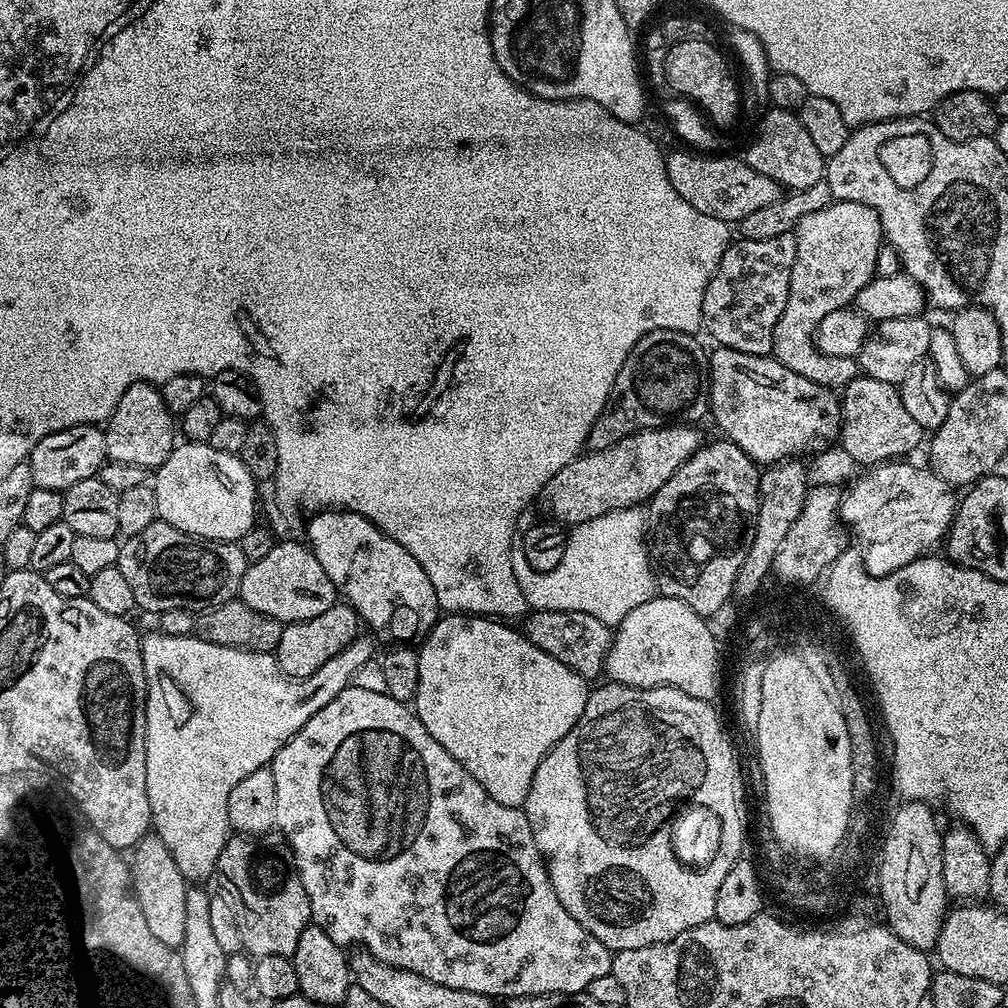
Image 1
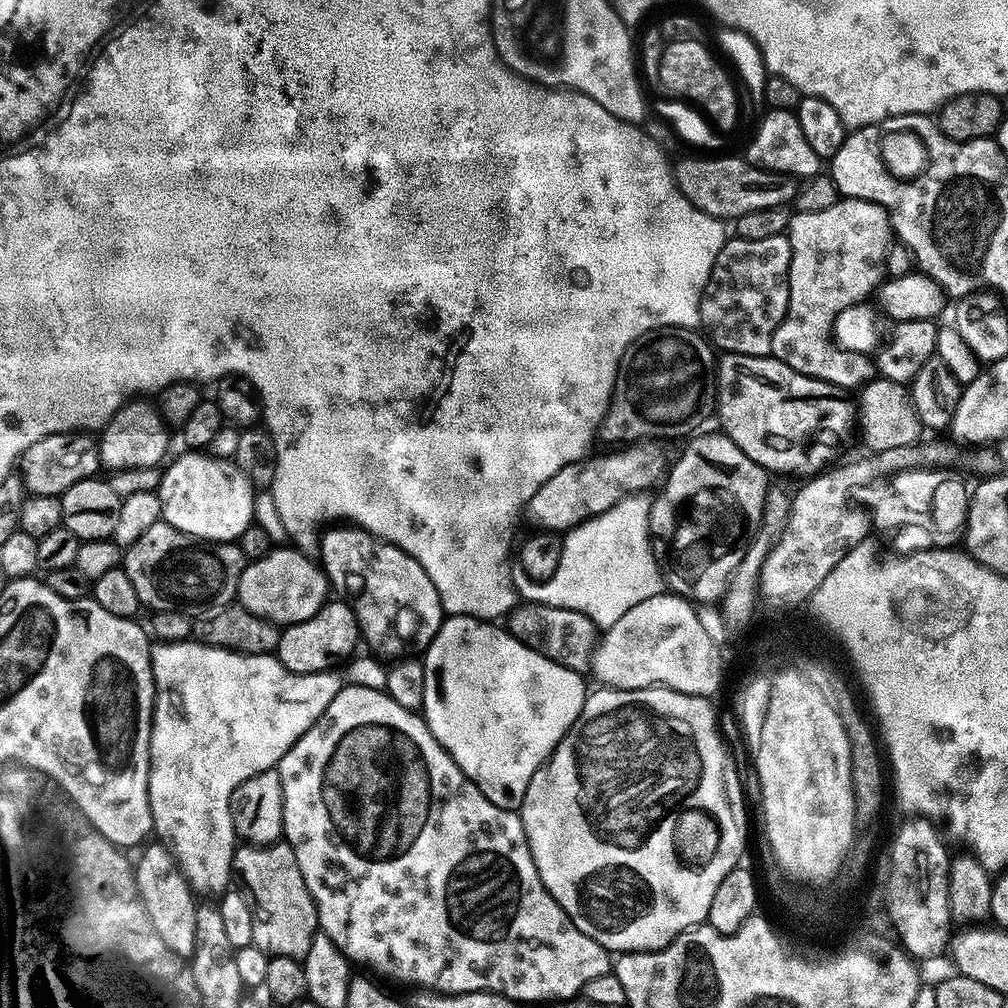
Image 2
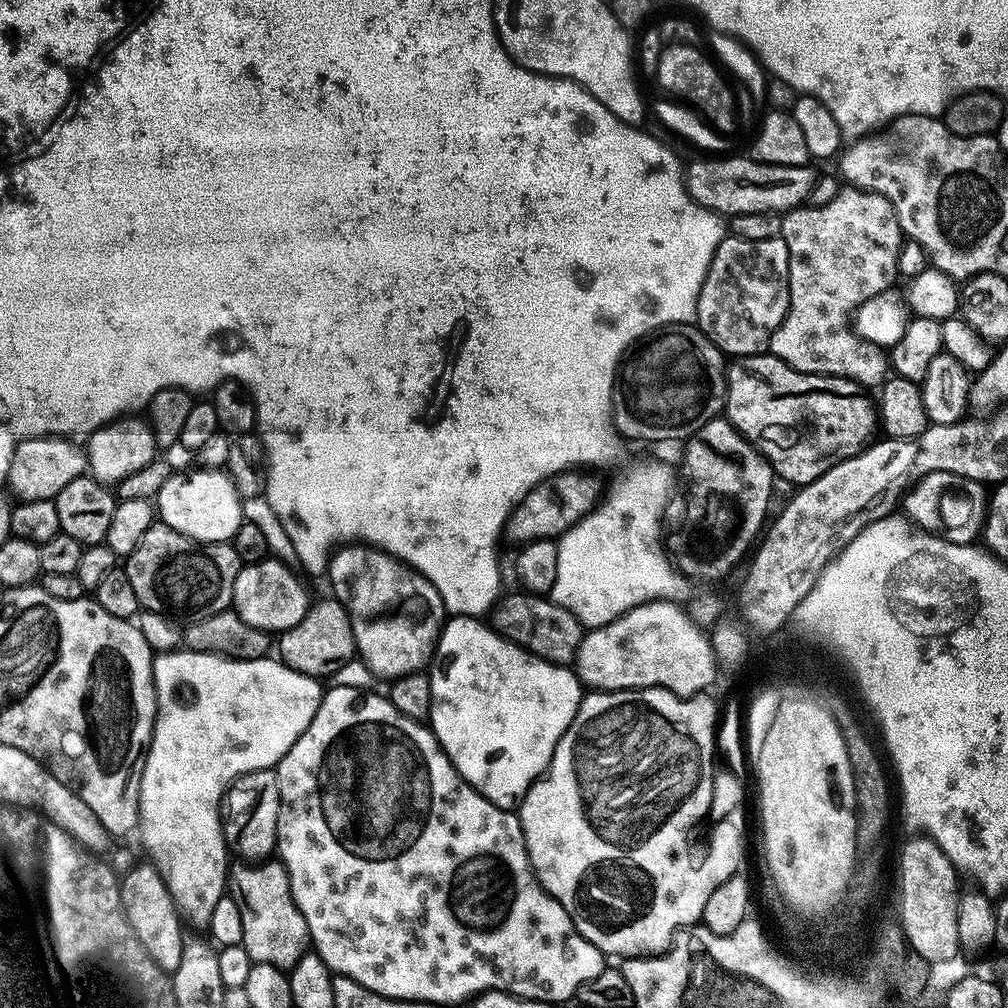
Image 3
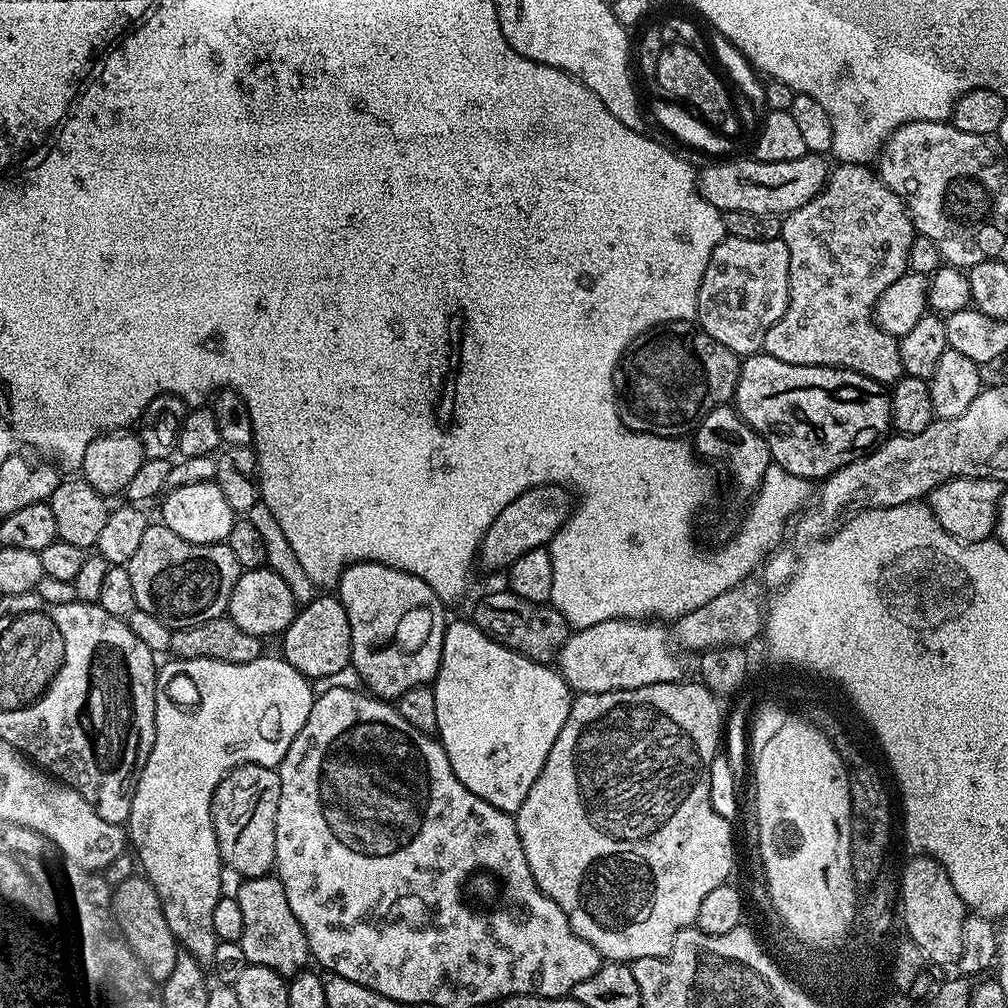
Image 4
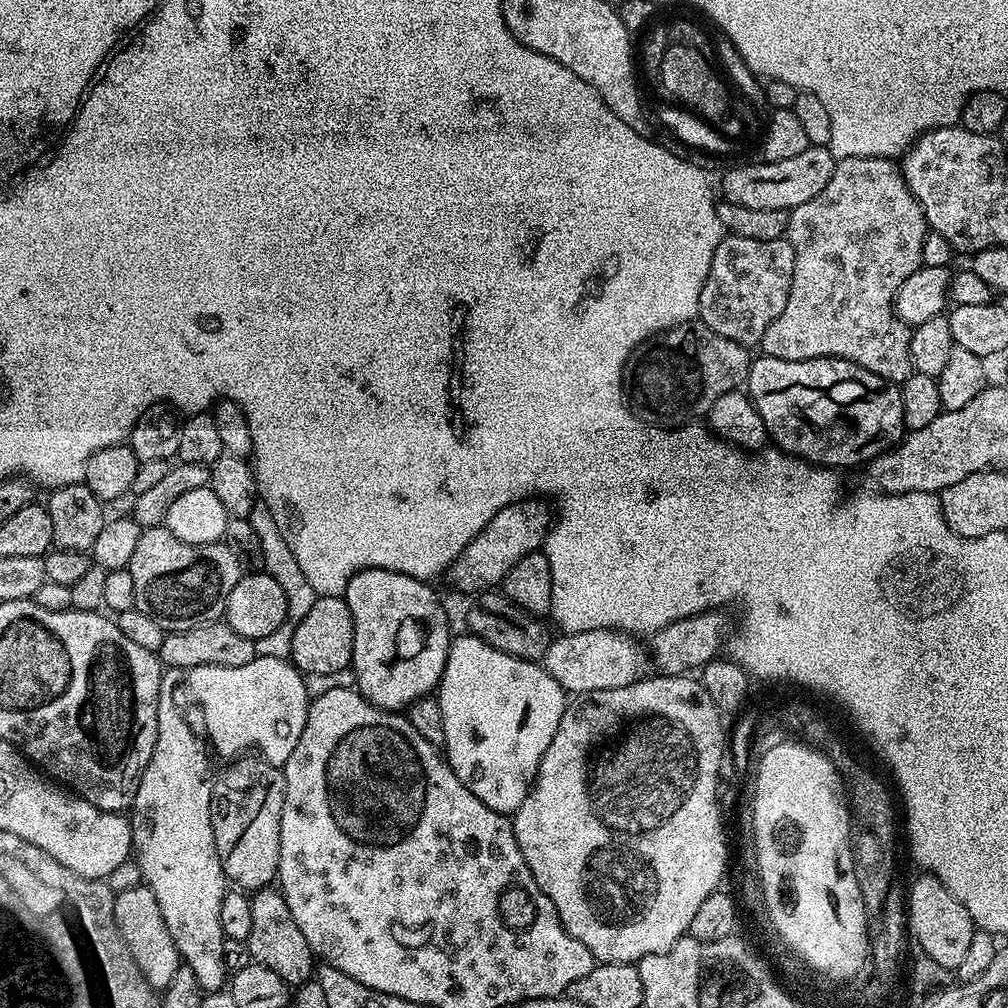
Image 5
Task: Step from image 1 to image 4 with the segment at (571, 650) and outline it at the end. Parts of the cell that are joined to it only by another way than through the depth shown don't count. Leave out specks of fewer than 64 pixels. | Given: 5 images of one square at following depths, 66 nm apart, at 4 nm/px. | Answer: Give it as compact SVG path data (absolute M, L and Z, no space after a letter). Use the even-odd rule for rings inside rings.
M507 590L482 597L476 604L474 622L478 630L485 632L494 642L521 652L539 664L551 665L559 657L562 646L570 635L566 618L562 618L562 614L551 603L531 604L526 602L526 598L518 598L518 594Z

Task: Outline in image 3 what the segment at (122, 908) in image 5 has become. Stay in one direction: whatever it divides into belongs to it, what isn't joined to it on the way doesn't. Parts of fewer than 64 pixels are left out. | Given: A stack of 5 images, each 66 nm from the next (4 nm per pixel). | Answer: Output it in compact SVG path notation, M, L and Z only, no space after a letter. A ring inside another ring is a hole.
M140 862L129 872L123 873L120 902L128 925L132 927L133 934L139 938L140 945L150 953L153 962L164 972L169 974L176 972L178 962L182 958L186 936L185 933L180 933L182 917L158 869L151 863Z

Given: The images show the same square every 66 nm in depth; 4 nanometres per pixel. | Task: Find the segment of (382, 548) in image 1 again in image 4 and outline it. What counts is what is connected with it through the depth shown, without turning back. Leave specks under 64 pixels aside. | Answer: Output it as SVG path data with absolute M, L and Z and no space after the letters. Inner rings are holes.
M364 560L344 569L338 598L352 627L351 665L371 695L392 702L414 686L431 685L435 681L442 658L446 604L422 578L374 560Z

